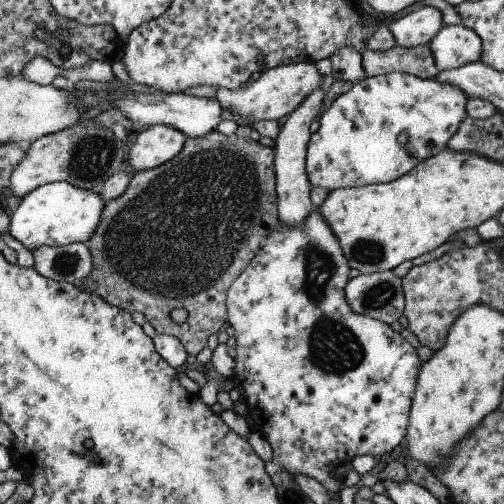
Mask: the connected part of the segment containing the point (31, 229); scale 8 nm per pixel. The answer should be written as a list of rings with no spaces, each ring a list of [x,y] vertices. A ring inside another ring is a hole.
[[[63,181],[49,183],[32,190],[9,207],[8,234],[29,250],[39,249],[40,246],[85,244],[96,232],[105,204],[100,193],[82,190]]]

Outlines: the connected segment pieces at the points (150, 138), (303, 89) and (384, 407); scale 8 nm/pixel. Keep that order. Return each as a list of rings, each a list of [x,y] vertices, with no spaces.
[[[153,125],[133,134],[125,168],[131,173],[168,163],[183,149],[188,137],[176,128]]]
[[[313,61],[300,62],[285,66],[278,66],[265,71],[251,80],[248,86],[233,90],[214,86],[215,98],[220,101],[223,109],[235,114],[237,122],[248,121],[278,121],[282,122],[304,102],[313,90],[319,87],[327,88],[331,77],[320,73]]]
[[[314,206],[314,209],[299,225],[280,224],[280,226],[279,229],[274,229],[264,238],[256,256],[250,261],[246,270],[236,278],[227,292],[227,325],[230,324],[236,330],[236,357],[233,358],[235,360],[234,378],[238,388],[244,390],[244,394],[246,394],[244,400],[246,401],[248,418],[251,419],[253,426],[273,448],[273,460],[292,476],[300,473],[315,478],[323,484],[324,488],[338,492],[338,490],[341,490],[339,486],[341,488],[344,486],[341,478],[332,479],[328,476],[330,466],[337,468],[351,463],[356,456],[368,454],[379,461],[402,442],[409,425],[417,374],[423,362],[419,360],[416,349],[412,344],[405,341],[399,332],[392,330],[388,323],[356,314],[348,306],[344,294],[344,285],[349,281],[351,268],[337,236],[333,233],[332,227],[329,227],[328,221],[325,221],[325,218],[321,215],[318,207]]]

